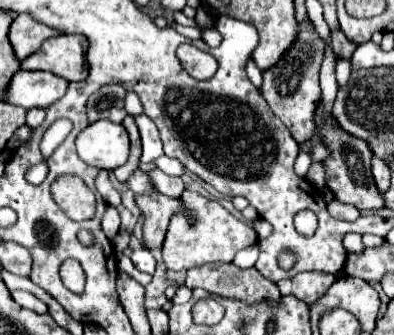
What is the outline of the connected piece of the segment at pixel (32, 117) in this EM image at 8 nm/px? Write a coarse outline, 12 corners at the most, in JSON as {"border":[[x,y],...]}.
{"border":[[31,108],[27,112],[27,124],[31,128],[45,120],[45,108]]}

